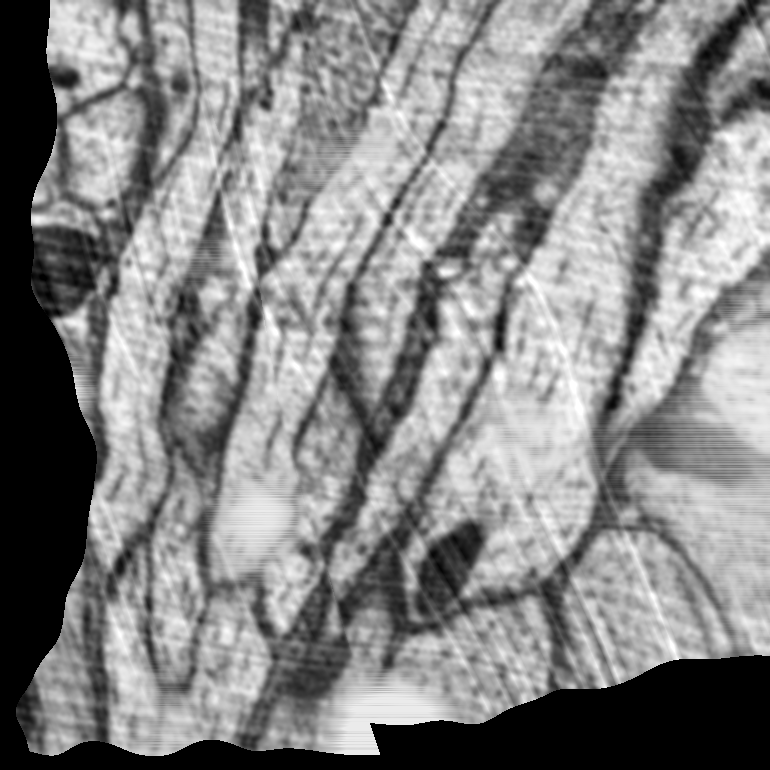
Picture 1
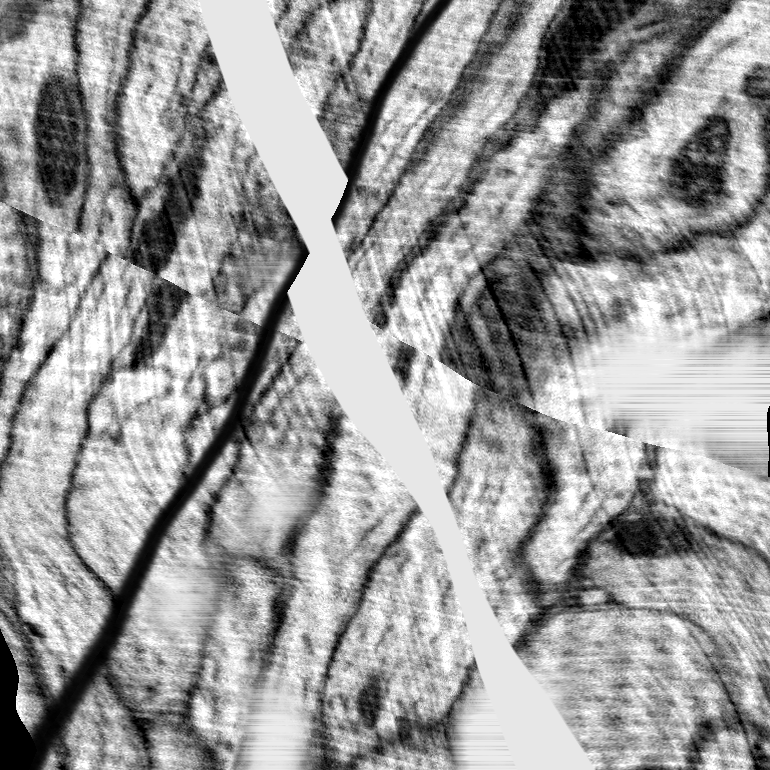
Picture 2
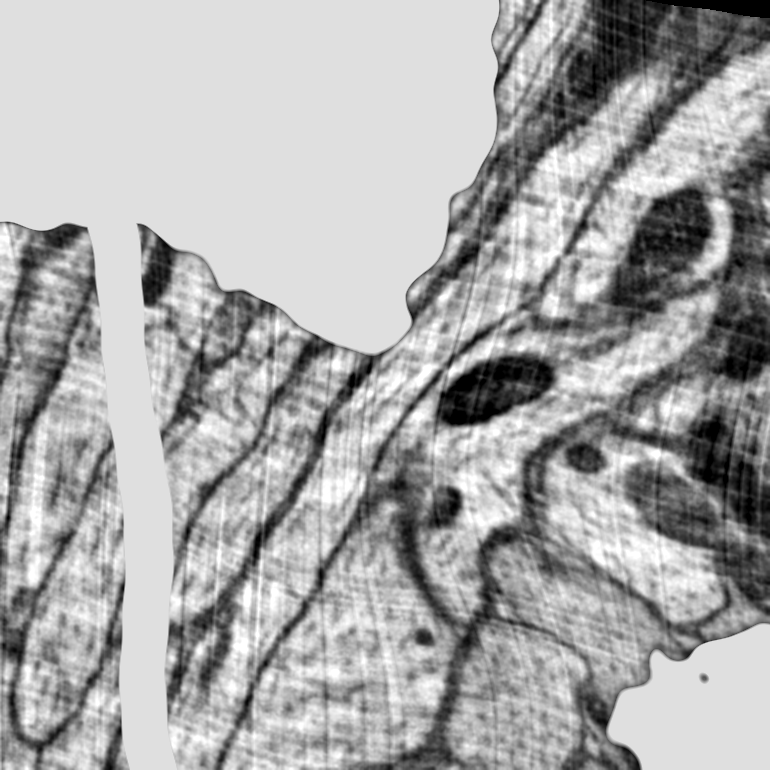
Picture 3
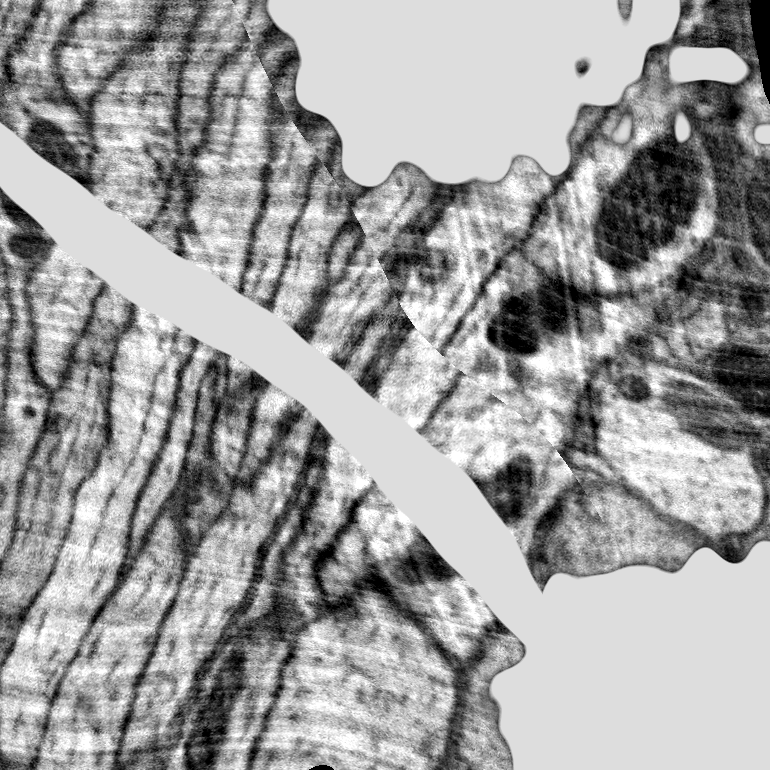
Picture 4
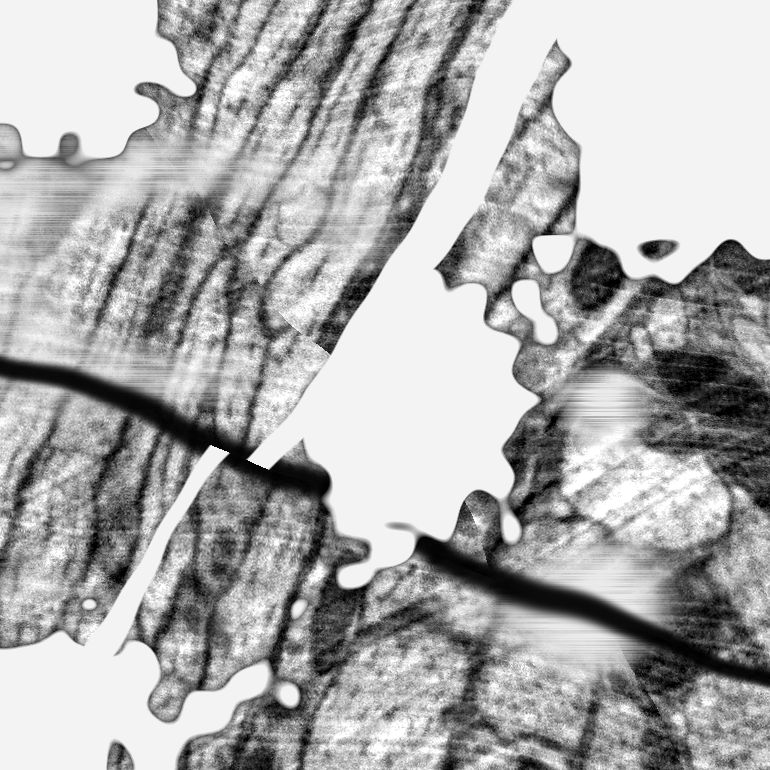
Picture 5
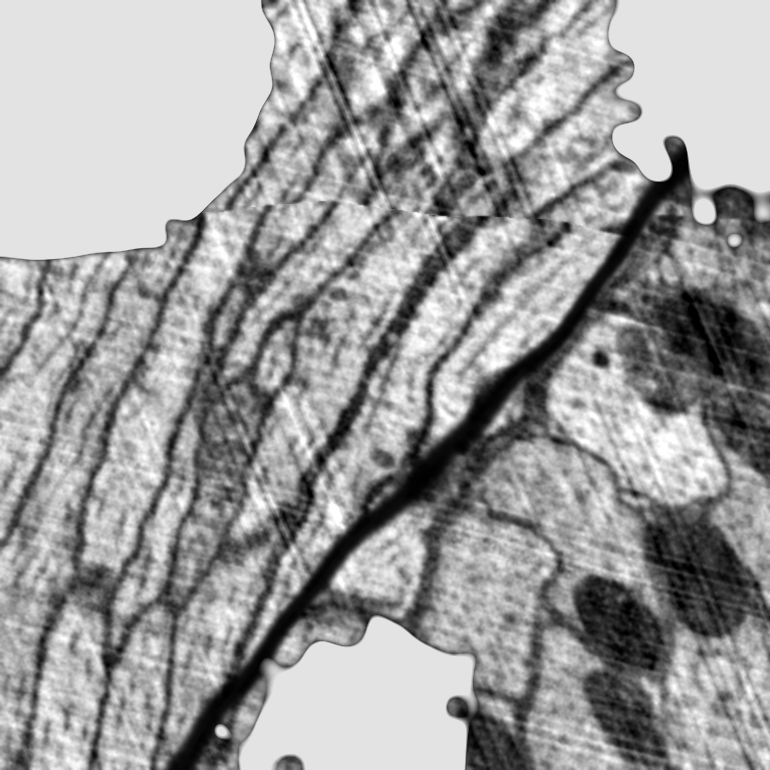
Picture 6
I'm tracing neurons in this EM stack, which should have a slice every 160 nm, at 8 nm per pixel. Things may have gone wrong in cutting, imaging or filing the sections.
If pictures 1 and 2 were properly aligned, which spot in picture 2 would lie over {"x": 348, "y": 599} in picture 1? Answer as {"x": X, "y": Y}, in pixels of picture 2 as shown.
{"x": 306, "y": 690}

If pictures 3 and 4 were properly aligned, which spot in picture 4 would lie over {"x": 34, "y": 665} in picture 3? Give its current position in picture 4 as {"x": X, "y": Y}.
{"x": 60, "y": 729}

